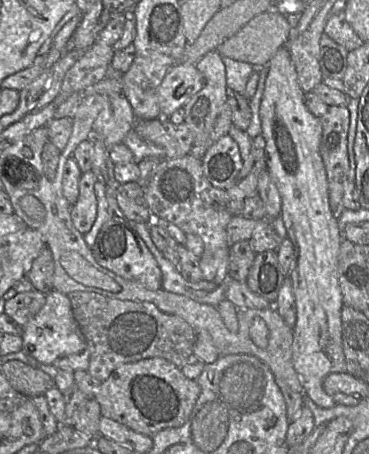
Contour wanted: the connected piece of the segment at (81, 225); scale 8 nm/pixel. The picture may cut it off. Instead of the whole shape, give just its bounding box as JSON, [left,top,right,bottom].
[71,171,99,234]

